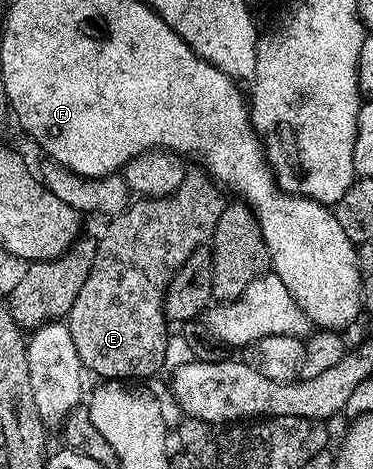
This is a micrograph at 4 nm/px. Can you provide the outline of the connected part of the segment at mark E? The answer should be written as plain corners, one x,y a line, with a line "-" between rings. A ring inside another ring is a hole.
185,178
176,191
157,199
137,198
120,214
111,216
107,220
108,228
98,235
90,277
86,277
82,289
78,289
78,297
74,297
74,303
70,305
66,322
81,364
100,375
99,378
126,381
128,377
150,377
161,369
166,359
170,328
169,320
164,318
164,294
168,282
194,249
211,240
218,217
222,217
226,206
226,199
215,191
217,188
207,178
204,179

